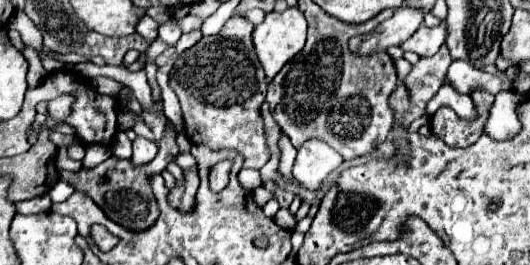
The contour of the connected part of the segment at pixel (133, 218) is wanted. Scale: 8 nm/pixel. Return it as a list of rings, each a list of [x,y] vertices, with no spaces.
[[[166,122],[166,130],[162,132],[162,142],[160,142],[160,150],[156,154],[156,158],[140,168],[134,168],[130,164],[130,160],[118,160],[114,156],[110,156],[108,160],[104,160],[102,164],[90,168],[90,170],[80,170],[80,176],[72,176],[70,172],[60,172],[60,178],[74,184],[76,190],[88,194],[98,206],[100,210],[116,224],[138,232],[138,230],[148,230],[150,226],[154,226],[160,210],[156,204],[156,198],[152,194],[152,186],[150,186],[150,178],[154,174],[160,174],[166,164],[170,162],[170,156],[178,154],[178,144],[176,144],[176,132],[170,130],[170,122]]]

